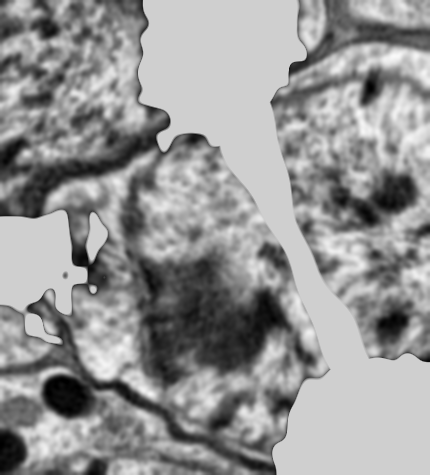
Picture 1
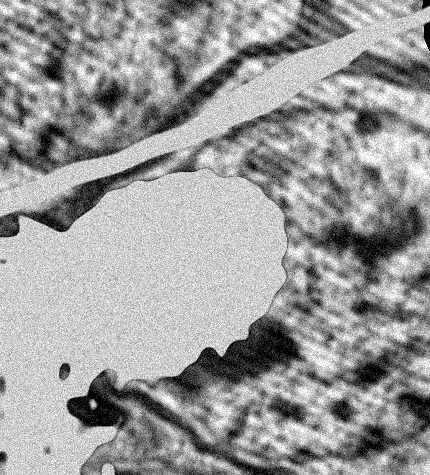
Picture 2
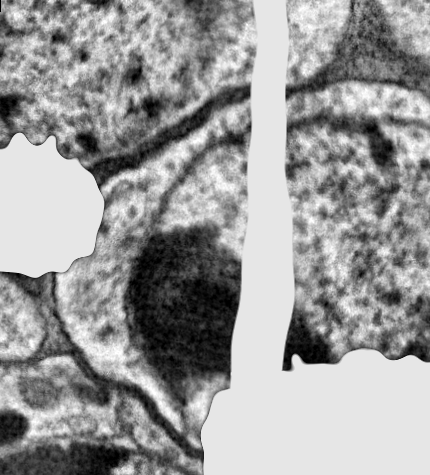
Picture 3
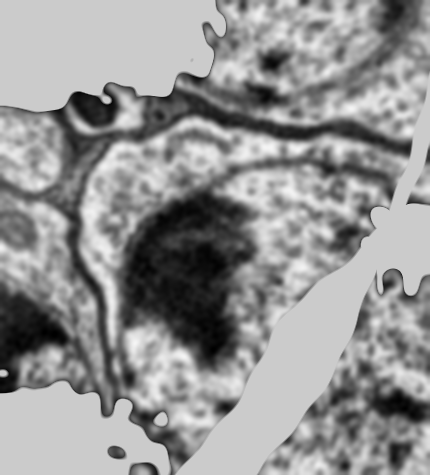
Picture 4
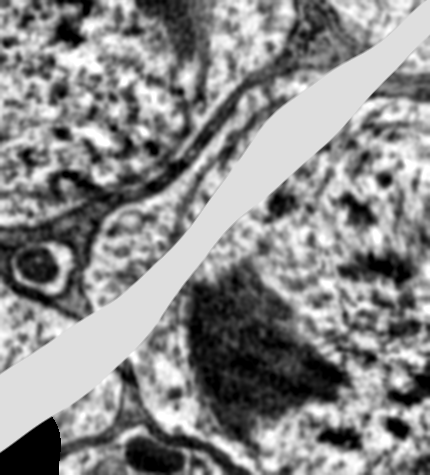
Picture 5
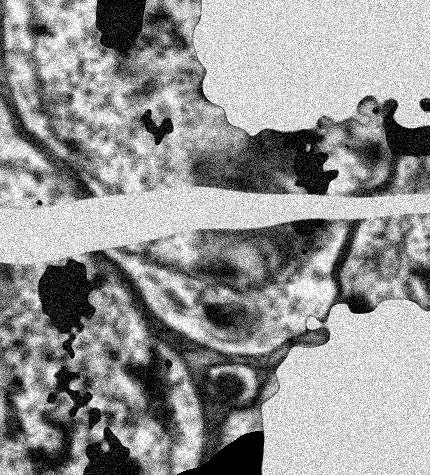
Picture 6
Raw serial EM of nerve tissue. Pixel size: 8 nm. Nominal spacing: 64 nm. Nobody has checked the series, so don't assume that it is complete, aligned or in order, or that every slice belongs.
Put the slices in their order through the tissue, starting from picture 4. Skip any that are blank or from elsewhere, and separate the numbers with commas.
4, 3, 5, 2, 1, 6

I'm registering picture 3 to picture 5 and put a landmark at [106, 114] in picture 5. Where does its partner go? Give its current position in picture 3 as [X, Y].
[114, 76]

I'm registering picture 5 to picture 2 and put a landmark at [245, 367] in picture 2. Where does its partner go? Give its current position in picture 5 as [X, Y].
[289, 399]

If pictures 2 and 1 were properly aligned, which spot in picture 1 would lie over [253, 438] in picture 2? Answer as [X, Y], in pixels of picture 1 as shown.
[244, 431]

